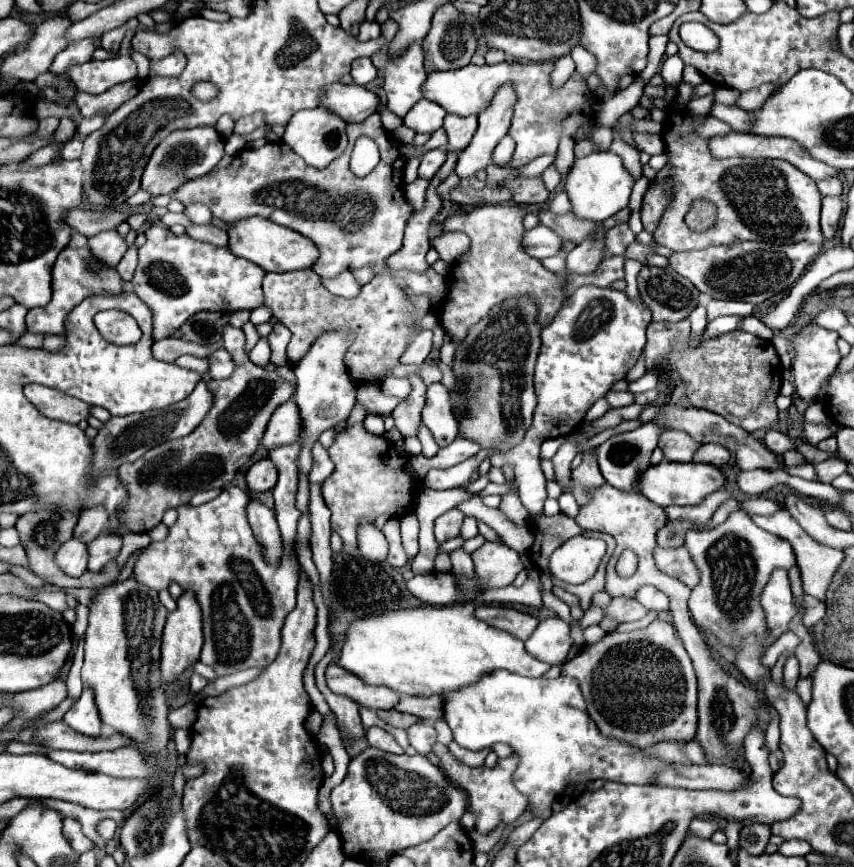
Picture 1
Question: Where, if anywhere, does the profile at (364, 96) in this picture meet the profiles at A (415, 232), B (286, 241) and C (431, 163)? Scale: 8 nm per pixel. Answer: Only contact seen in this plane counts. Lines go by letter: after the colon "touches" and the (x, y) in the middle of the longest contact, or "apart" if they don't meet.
A: apart
B: apart
C: apart

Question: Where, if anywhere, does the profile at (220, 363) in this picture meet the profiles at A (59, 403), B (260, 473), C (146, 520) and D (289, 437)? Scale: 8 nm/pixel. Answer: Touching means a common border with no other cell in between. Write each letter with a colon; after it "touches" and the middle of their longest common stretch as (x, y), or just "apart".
A: apart
B: apart
C: touches (233, 364)
D: apart

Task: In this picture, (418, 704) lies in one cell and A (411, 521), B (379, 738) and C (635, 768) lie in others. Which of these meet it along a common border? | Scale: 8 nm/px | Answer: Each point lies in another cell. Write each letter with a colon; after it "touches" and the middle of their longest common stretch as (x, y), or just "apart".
A: apart
B: apart
C: touches (443, 706)

